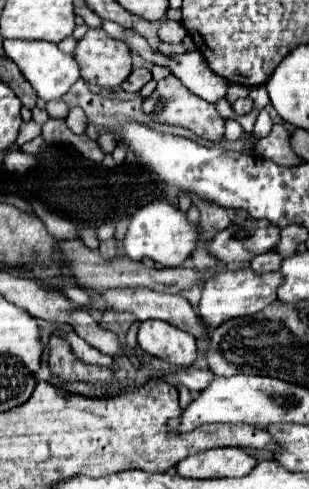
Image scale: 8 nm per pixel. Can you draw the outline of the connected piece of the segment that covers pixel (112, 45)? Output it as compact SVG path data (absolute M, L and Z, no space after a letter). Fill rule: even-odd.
M88 29L78 41L74 57L80 65L82 79L104 89L122 85L132 71L128 45L104 35L104 29Z

